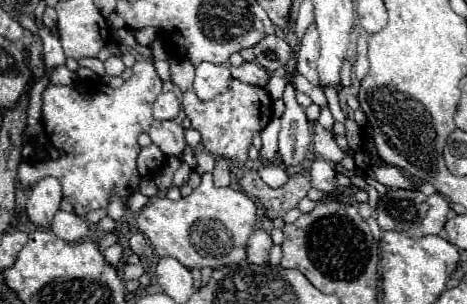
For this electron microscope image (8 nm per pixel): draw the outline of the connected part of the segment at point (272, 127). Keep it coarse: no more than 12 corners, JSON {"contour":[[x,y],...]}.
{"contour":[[279,118],[261,132],[263,138],[261,158],[275,160]]}

